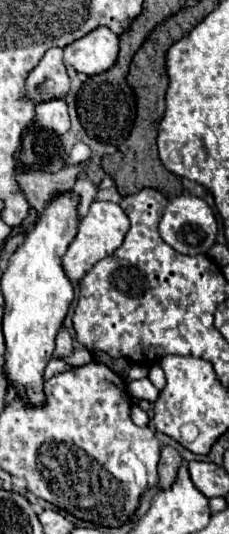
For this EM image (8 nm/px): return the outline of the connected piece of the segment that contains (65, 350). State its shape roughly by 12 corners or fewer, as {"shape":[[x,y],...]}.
{"shape":[[62,327],[56,335],[54,355],[70,357],[72,337]]}

